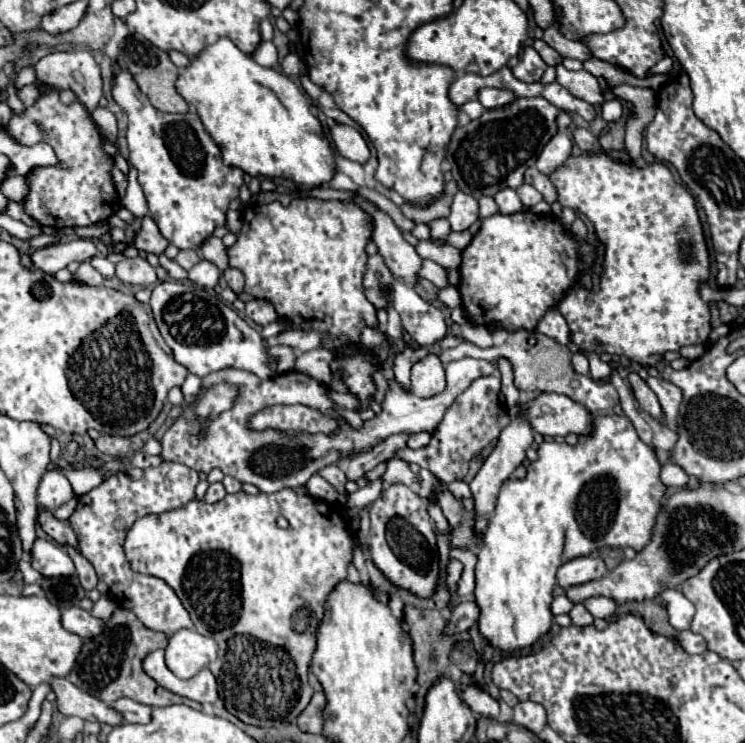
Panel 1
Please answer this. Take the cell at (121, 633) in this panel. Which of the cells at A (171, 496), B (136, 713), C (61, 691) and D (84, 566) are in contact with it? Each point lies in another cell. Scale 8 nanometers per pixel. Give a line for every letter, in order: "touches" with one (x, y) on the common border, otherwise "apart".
A: touches (142, 622)
B: touches (132, 700)
C: touches (87, 692)
D: apart

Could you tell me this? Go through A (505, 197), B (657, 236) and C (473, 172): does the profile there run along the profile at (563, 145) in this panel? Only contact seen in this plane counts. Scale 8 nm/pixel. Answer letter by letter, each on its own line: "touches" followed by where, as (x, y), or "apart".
A: apart
B: touches (560, 165)
C: touches (544, 146)

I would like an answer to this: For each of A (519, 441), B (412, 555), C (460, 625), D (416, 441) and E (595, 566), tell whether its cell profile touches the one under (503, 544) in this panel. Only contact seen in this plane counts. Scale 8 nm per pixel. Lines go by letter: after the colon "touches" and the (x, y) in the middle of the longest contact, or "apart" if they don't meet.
A: touches (495, 504)
B: apart
C: touches (478, 609)
D: apart
E: touches (565, 562)

